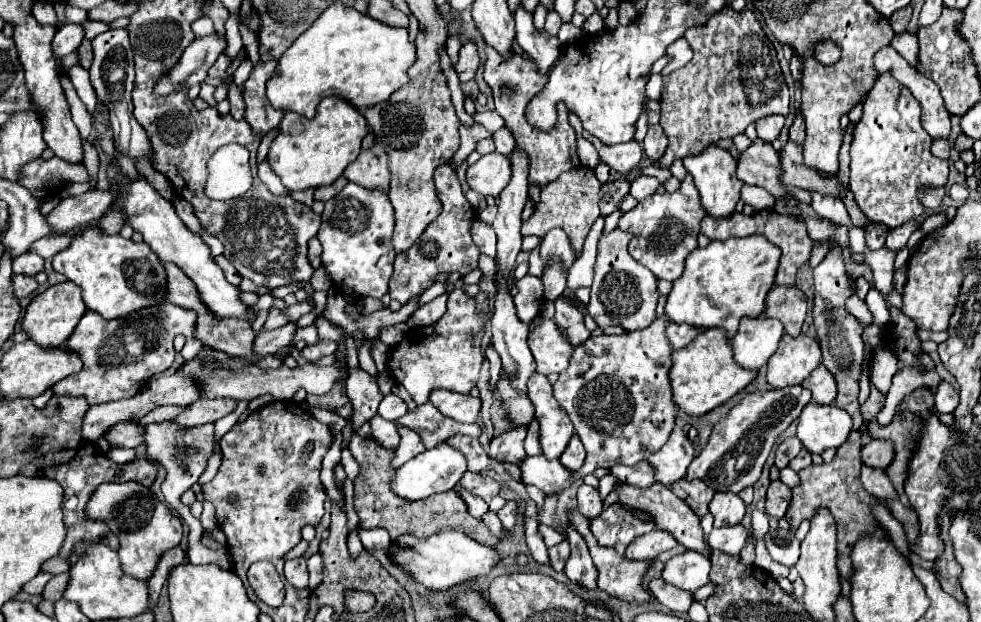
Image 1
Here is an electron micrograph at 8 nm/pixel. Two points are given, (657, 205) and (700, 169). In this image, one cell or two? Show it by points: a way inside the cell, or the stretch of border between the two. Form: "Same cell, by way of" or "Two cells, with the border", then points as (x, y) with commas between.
Two cells, with the border (688, 176), (690, 176), (691, 179), (693, 179), (695, 187), (697, 188), (697, 191), (700, 195), (701, 204), (709, 215)

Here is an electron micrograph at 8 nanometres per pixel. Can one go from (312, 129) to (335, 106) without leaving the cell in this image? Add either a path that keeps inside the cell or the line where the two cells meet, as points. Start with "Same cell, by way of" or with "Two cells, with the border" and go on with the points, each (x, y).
Same cell, by way of (324, 133)

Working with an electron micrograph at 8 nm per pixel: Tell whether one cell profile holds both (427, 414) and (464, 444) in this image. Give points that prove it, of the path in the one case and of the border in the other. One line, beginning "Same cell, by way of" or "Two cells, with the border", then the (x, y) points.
Two cells, with the border (447, 443), (447, 441), (452, 436), (455, 435), (464, 435), (478, 439)

